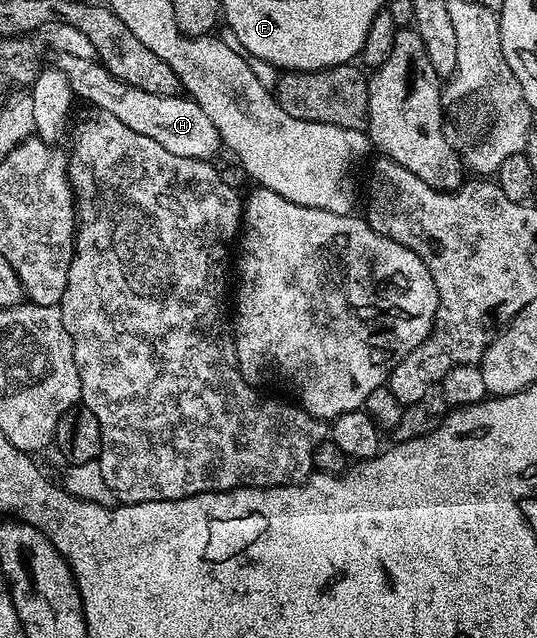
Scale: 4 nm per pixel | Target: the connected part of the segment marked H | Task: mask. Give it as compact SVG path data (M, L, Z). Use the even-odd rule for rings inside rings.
M64 53L57 56L56 66L64 73L64 77L68 77L70 88L81 102L83 99L84 102L91 103L91 108L116 117L116 121L128 125L128 129L134 130L135 133L152 137L152 141L164 145L164 149L168 149L168 153L176 153L176 157L210 161L223 146L216 125L212 125L208 113L204 113L204 109L200 109L200 105L196 105L192 98L144 93L144 89L136 89L136 85L128 85L108 73L108 69L103 67L97 58L89 60Z

